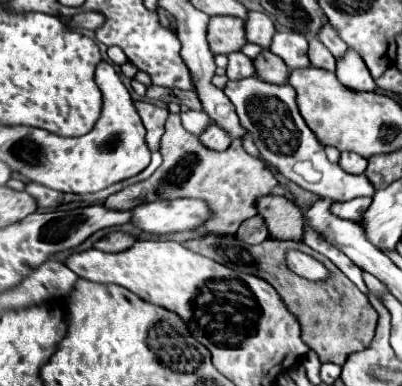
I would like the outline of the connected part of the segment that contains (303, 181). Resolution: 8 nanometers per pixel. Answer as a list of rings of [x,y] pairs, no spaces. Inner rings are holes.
[[[245,78],[237,82],[227,82],[223,88],[227,98],[233,102],[239,122],[245,130],[249,130],[255,146],[259,148],[265,162],[269,162],[281,176],[295,182],[297,186],[317,194],[327,196],[337,202],[347,202],[359,196],[373,196],[373,184],[361,176],[349,176],[341,170],[339,164],[331,164],[325,156],[323,144],[309,130],[305,120],[301,118],[295,104],[295,90],[289,84],[269,84],[261,78]]]

